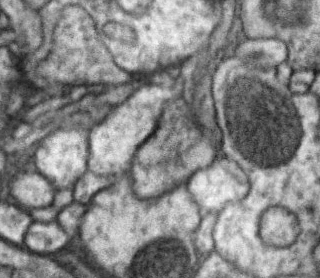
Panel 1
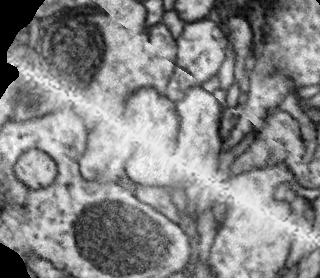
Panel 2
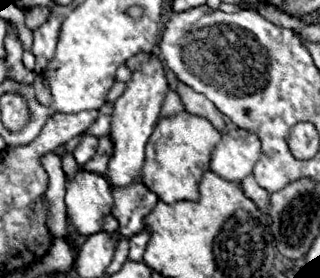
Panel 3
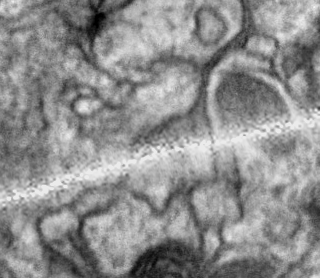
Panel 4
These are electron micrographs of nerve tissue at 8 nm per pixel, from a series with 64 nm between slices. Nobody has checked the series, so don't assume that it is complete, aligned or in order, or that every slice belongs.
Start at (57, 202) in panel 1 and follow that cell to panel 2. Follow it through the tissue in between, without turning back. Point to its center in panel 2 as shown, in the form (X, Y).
(172, 21)

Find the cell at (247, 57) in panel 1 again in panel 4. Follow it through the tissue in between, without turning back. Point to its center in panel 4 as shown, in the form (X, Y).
(266, 47)

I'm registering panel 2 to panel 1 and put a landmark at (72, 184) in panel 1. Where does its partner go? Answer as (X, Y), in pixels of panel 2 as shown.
(173, 31)

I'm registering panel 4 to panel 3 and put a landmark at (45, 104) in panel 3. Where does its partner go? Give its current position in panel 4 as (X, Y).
(82, 44)

